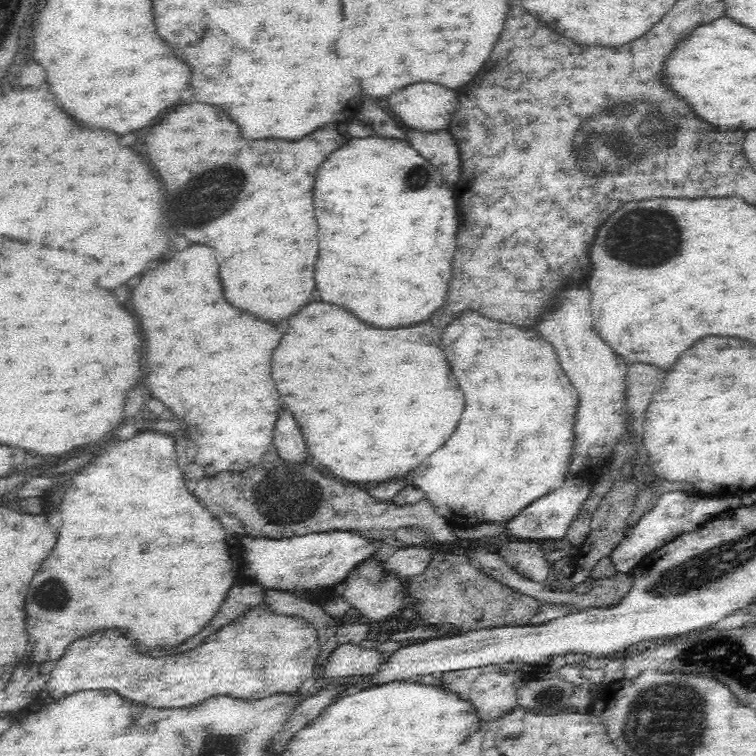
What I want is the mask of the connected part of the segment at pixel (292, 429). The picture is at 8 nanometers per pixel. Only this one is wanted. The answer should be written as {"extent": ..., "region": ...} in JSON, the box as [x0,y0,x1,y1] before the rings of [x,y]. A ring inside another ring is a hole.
{"extent":[274,406,304,462],"region":[[[286,406],[278,410],[278,420],[274,424],[274,444],[278,448],[280,458],[292,462],[304,460],[304,440]]]}

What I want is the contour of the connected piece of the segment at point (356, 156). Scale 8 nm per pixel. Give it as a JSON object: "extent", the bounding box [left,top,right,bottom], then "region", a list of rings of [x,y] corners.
{"extent":[314,136,458,328],"region":[[[368,136],[368,138],[352,138],[348,144],[334,150],[322,164],[316,174],[314,182],[314,214],[318,222],[318,238],[320,238],[320,256],[316,262],[316,288],[320,292],[322,302],[330,302],[336,306],[342,306],[350,310],[358,320],[378,326],[378,328],[400,328],[400,326],[412,326],[422,320],[426,320],[436,308],[440,308],[446,300],[446,288],[450,280],[450,266],[452,266],[452,254],[456,250],[456,234],[458,234],[458,220],[454,210],[454,196],[452,192],[444,192],[442,174],[428,164],[416,149],[408,142],[396,140],[396,138],[380,138],[380,136]]]}

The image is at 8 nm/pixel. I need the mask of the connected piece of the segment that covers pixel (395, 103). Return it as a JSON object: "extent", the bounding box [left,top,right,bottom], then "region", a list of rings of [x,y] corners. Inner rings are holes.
{"extent":[388,82,458,132],"region":[[[420,82],[420,84],[410,84],[402,88],[398,94],[388,98],[390,110],[410,128],[420,130],[420,132],[434,132],[434,130],[444,130],[448,128],[452,120],[452,112],[458,106],[458,94],[454,90],[448,90],[444,86],[436,86],[430,82]]]}

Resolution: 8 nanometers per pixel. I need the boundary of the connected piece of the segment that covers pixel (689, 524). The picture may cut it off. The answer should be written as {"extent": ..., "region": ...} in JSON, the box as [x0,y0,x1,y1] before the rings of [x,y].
{"extent":[609,492,743,574],"region":[[[666,492],[660,496],[655,506],[638,520],[635,526],[627,529],[626,536],[612,550],[609,558],[617,571],[630,574],[647,554],[672,542],[680,536],[680,533],[696,530],[701,524],[712,520],[714,516],[723,513],[727,508],[736,507],[742,500],[743,494],[738,494],[736,498],[698,498],[698,496],[686,496],[682,492]]]}

